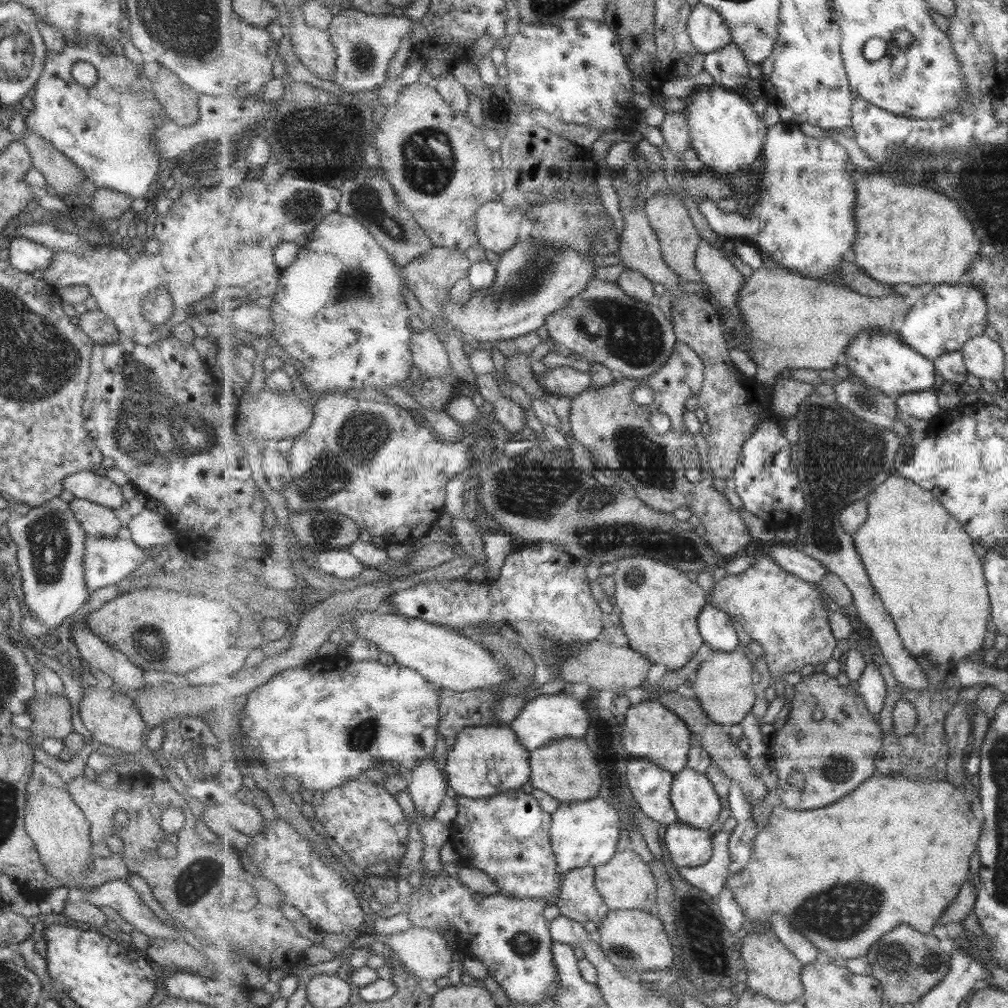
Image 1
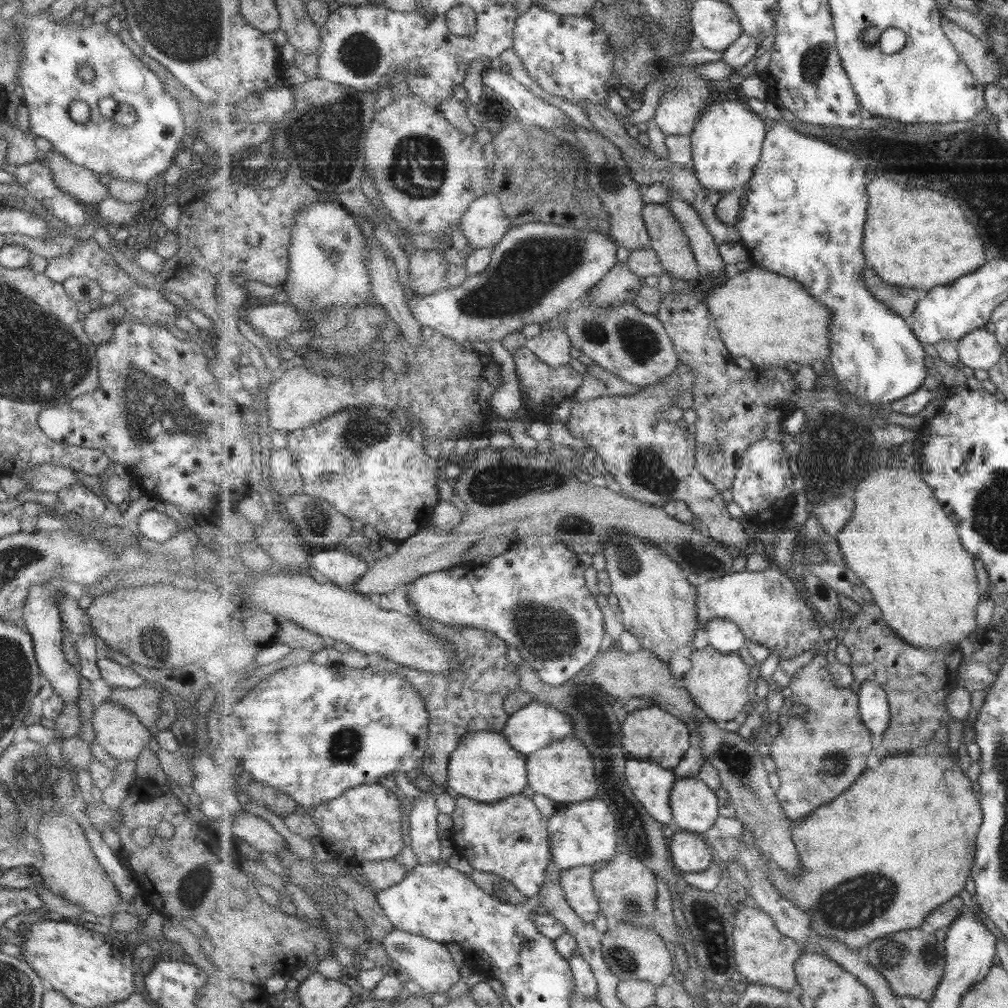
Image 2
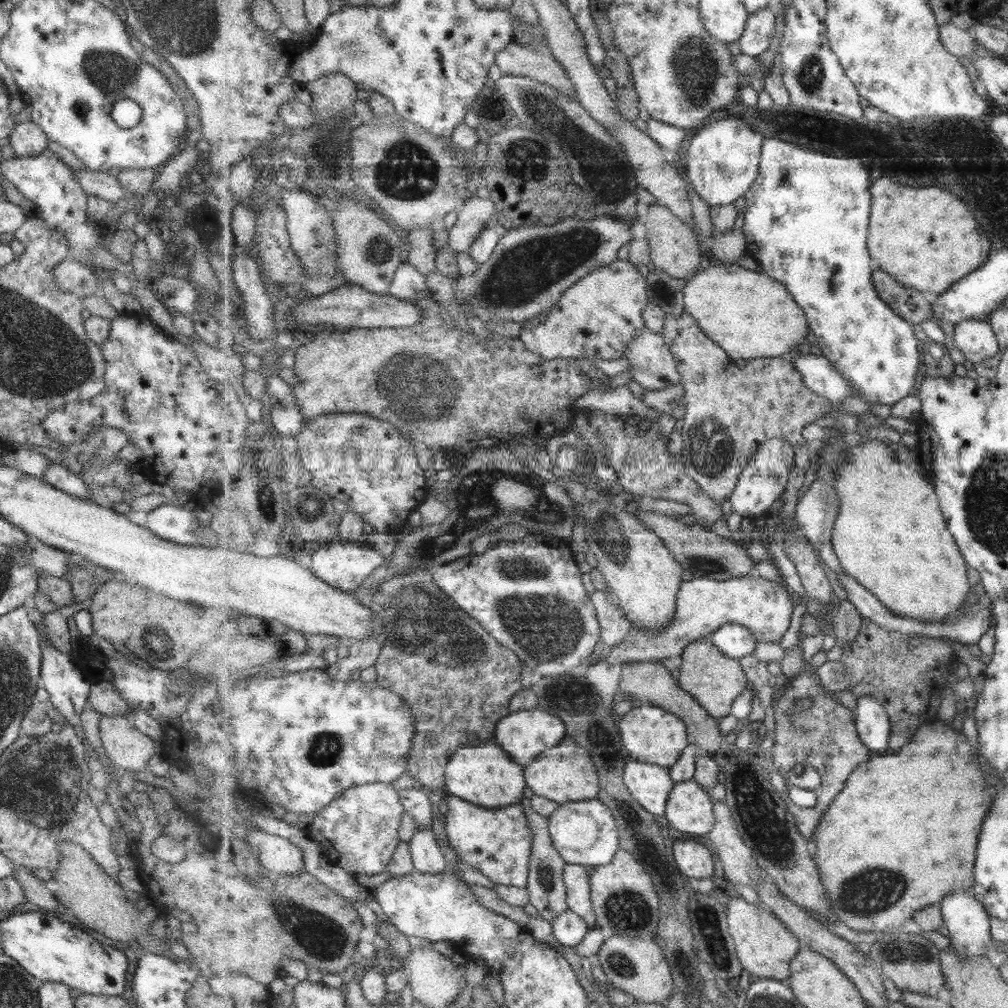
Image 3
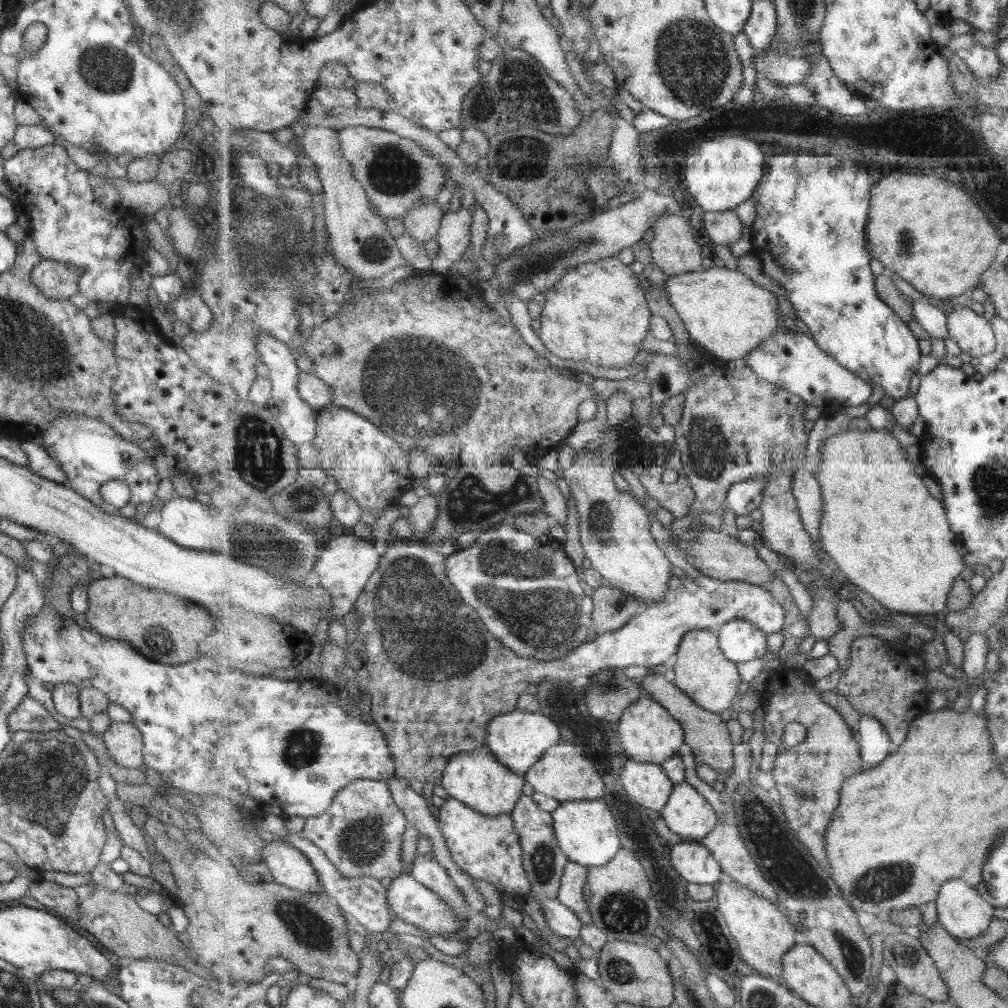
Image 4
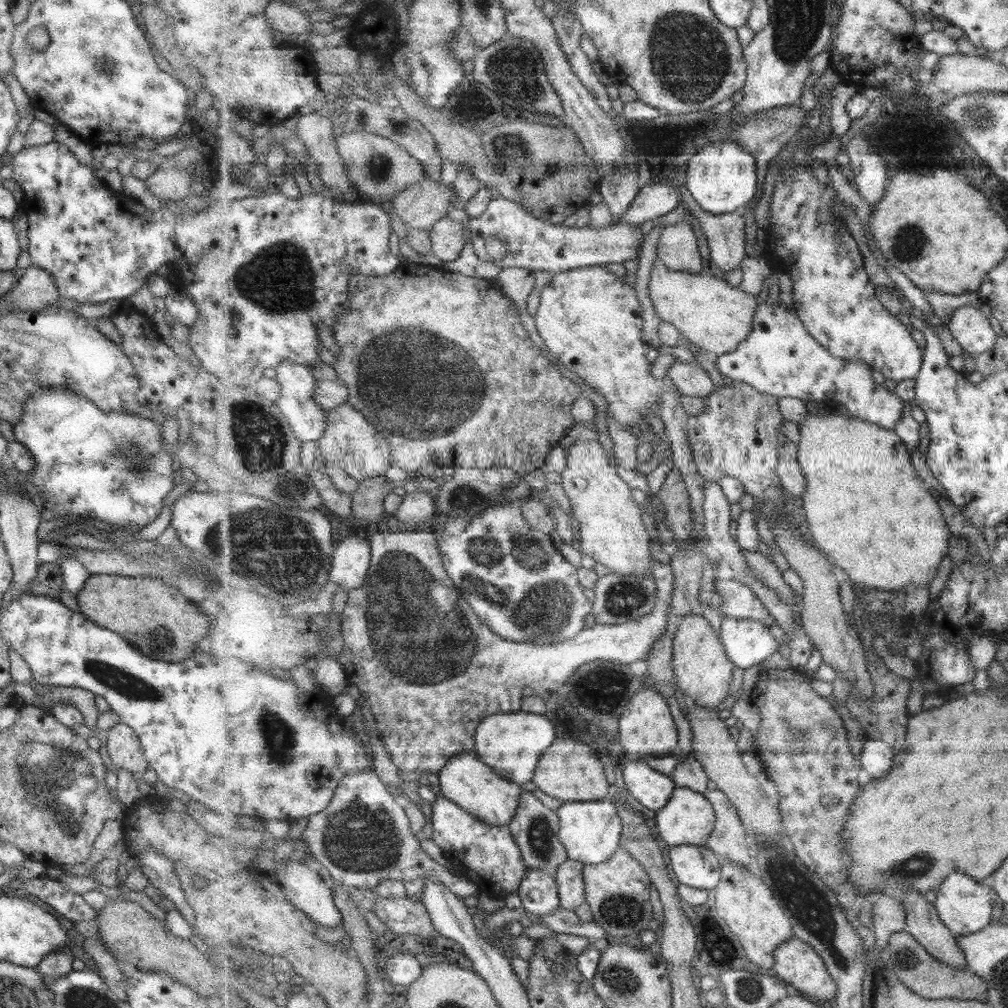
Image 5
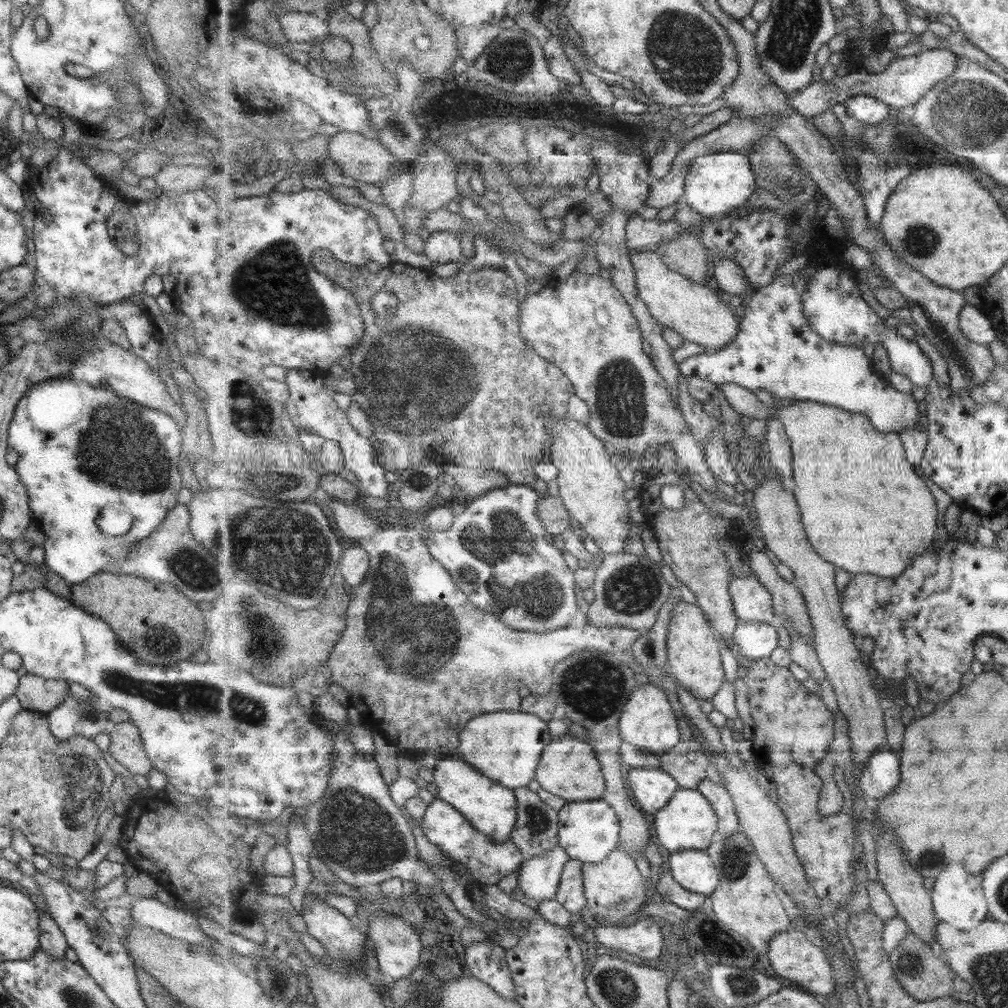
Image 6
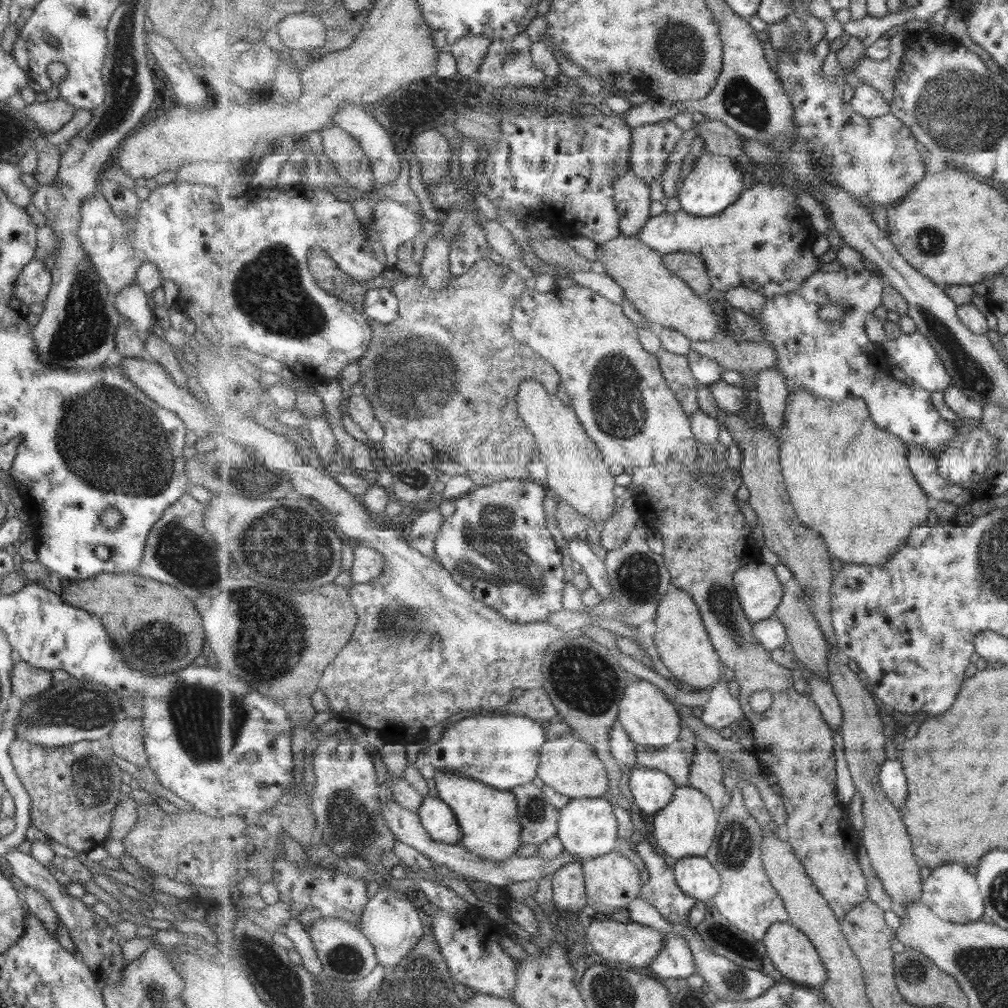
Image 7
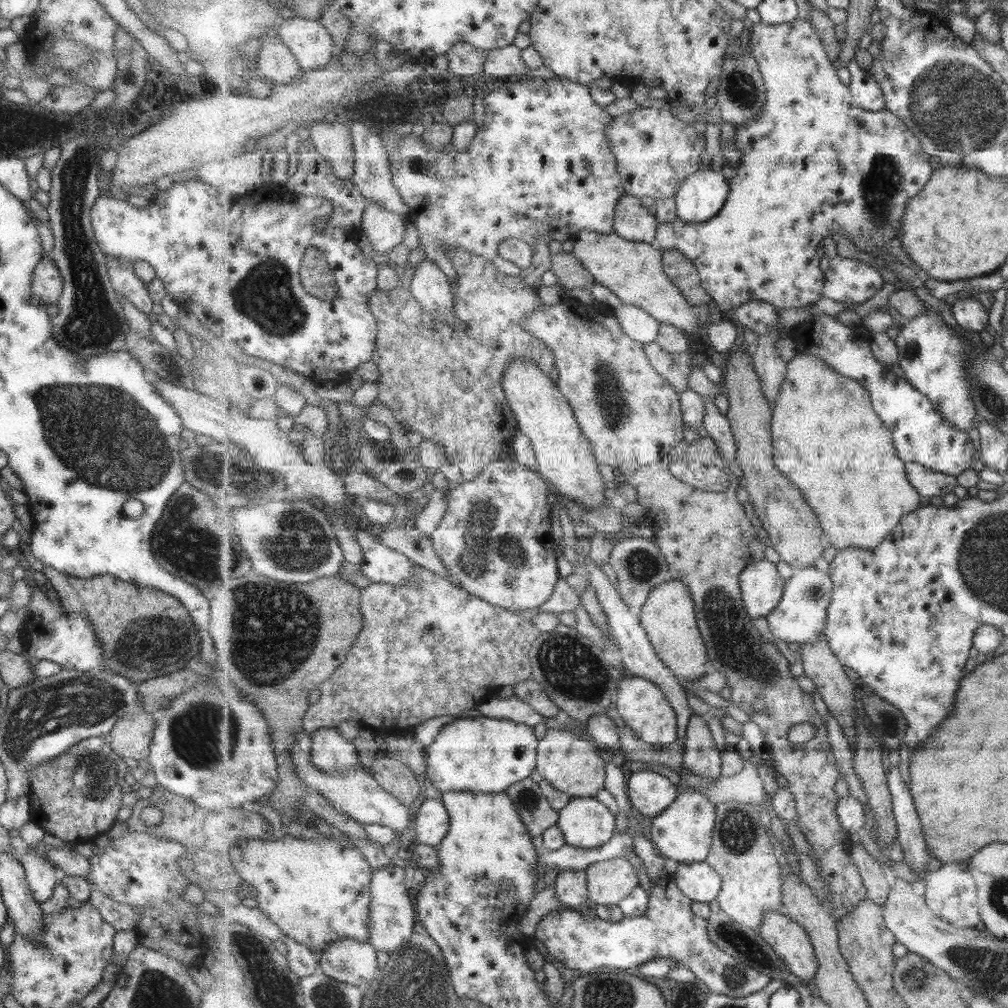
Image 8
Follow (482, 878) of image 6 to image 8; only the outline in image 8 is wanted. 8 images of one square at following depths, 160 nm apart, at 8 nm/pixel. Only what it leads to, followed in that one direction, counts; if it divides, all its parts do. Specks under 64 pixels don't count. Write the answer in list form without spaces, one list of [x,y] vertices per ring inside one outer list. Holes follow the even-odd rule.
[[[442,799],[425,800],[415,817],[416,839],[437,848],[450,832],[450,815]]]

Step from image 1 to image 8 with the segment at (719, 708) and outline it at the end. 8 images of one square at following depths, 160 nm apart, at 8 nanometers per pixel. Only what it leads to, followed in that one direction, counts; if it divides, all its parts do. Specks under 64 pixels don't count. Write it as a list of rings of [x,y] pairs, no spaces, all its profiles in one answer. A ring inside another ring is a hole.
[[[673,579],[658,584],[649,593],[638,620],[647,631],[660,659],[675,675],[695,682],[706,675],[705,664],[710,660],[709,649],[698,627],[694,598],[684,582]]]

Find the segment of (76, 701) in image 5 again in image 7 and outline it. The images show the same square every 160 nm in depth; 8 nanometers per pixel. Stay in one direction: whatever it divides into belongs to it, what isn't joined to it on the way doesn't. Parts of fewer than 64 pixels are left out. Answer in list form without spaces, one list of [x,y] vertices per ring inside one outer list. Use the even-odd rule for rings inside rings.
[[[21,659],[13,663],[10,678],[10,690],[22,703],[29,702],[35,695],[51,688],[52,679],[50,672],[31,668]]]

